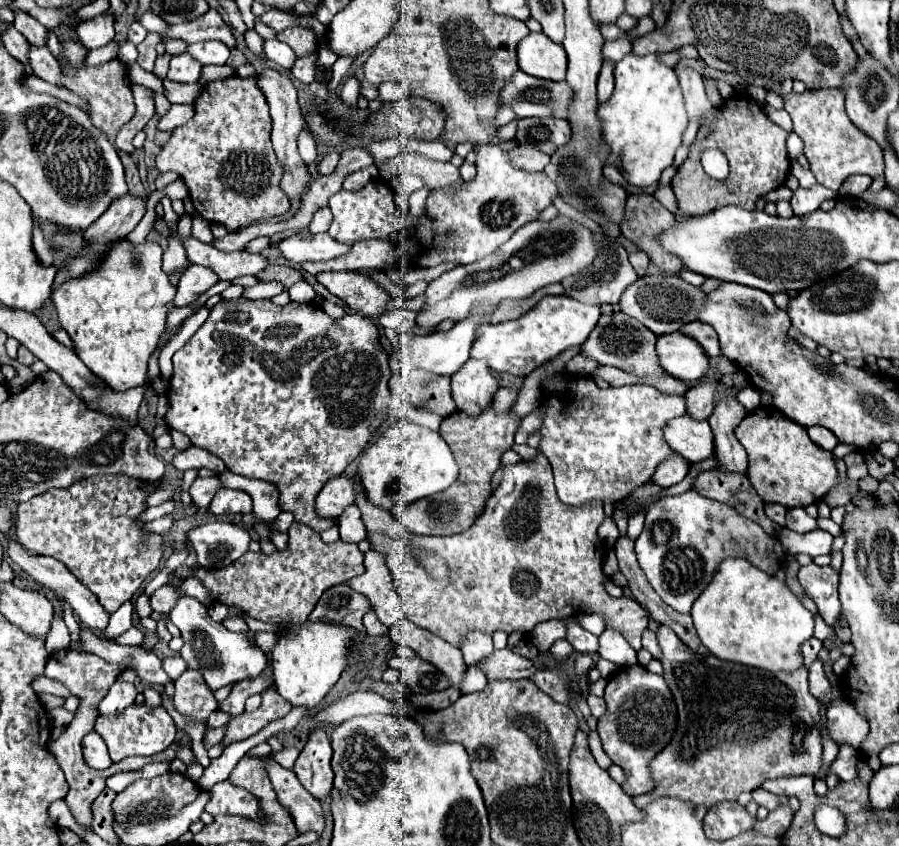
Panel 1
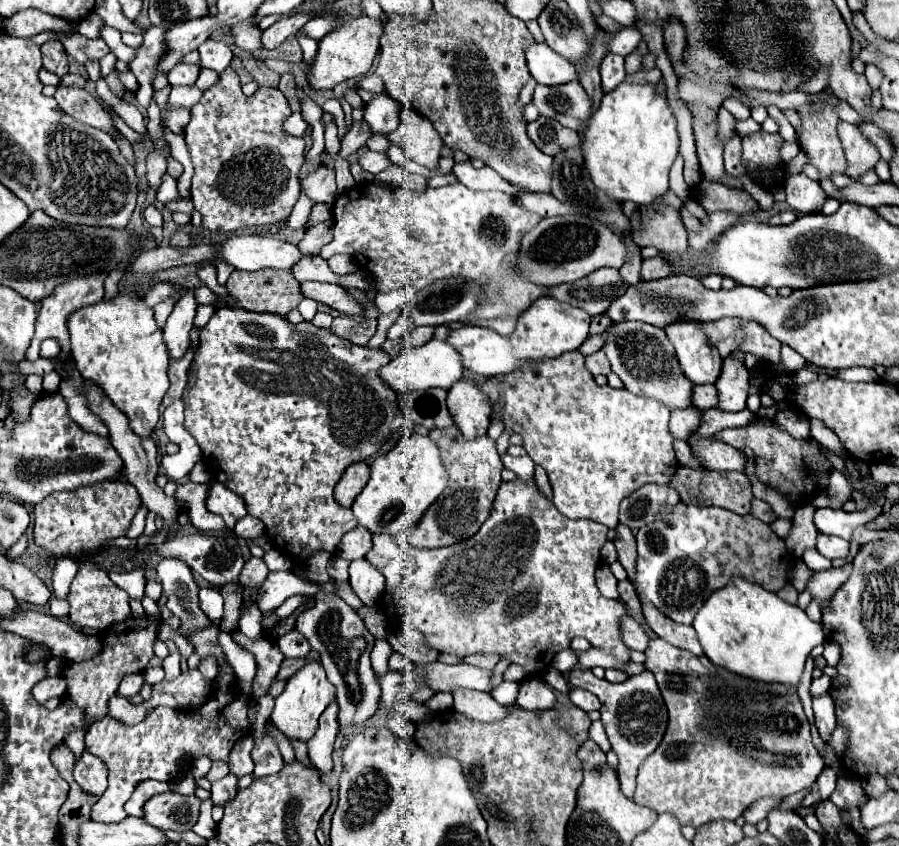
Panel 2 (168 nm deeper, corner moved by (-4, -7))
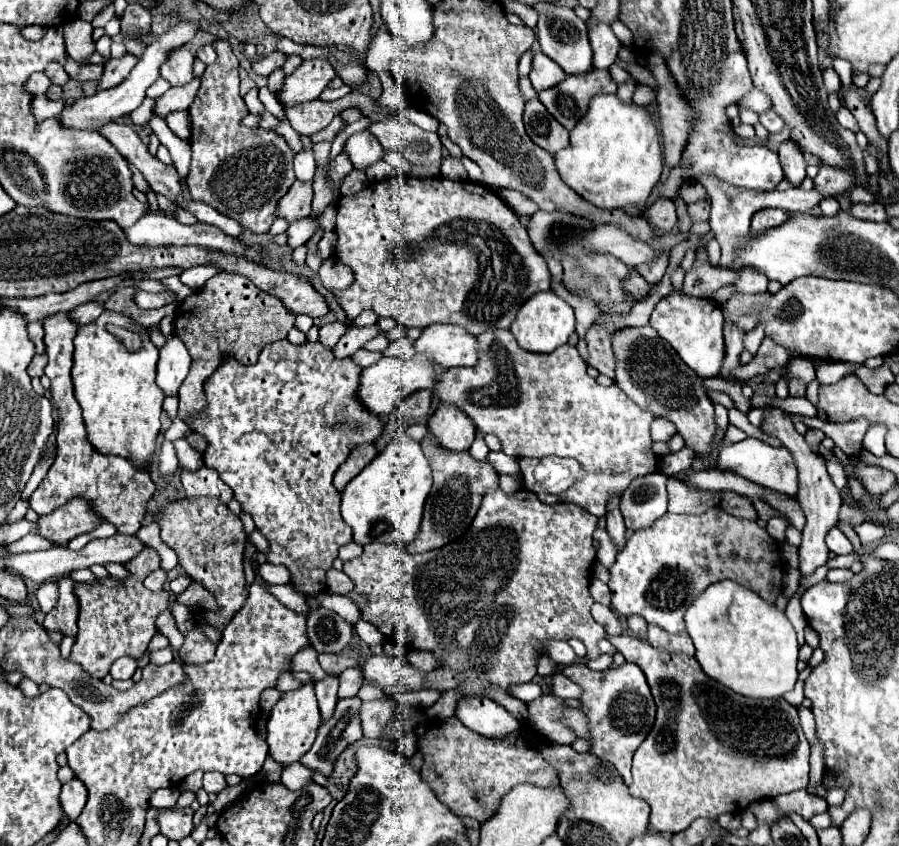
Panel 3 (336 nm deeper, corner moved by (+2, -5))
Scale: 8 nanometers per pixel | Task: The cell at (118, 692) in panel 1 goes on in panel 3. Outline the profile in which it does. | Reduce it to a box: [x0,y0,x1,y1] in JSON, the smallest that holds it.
[110,656,136,680]

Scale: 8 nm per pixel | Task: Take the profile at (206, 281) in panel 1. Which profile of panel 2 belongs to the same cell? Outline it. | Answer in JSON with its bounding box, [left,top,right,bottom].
[164,290,196,360]

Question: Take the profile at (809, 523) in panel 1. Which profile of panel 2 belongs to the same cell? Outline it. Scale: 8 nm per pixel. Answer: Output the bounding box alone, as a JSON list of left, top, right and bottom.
[801,548,832,572]

